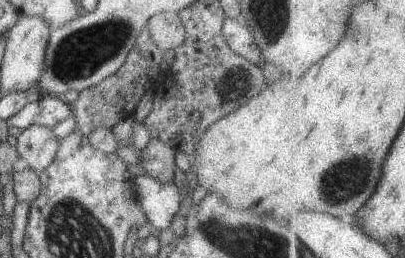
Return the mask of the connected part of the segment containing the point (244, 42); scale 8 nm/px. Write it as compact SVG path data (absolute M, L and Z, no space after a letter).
M225 17L221 27L222 35L226 43L234 53L241 55L244 59L254 65L266 68L266 62L260 49L254 43L254 35L250 29L238 24L234 19Z

